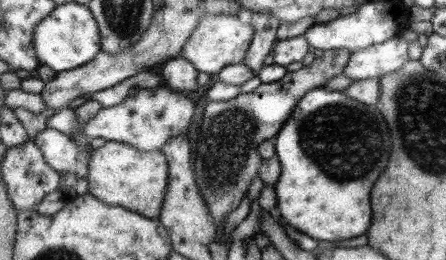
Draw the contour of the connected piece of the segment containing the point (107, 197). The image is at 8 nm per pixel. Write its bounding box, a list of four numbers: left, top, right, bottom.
[85,141,169,219]

